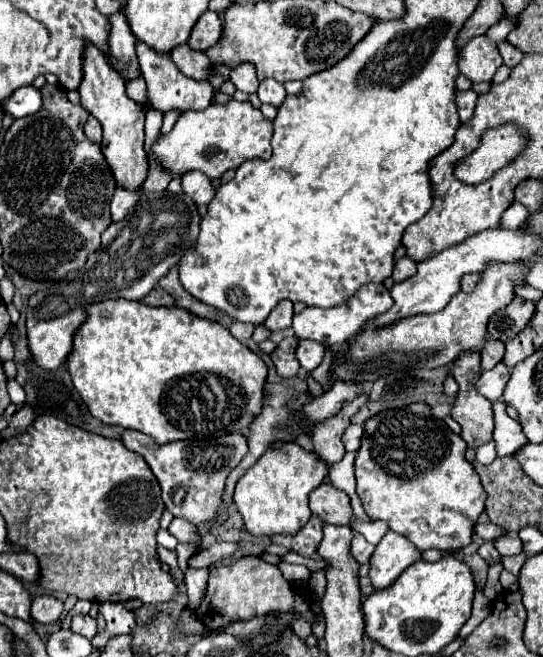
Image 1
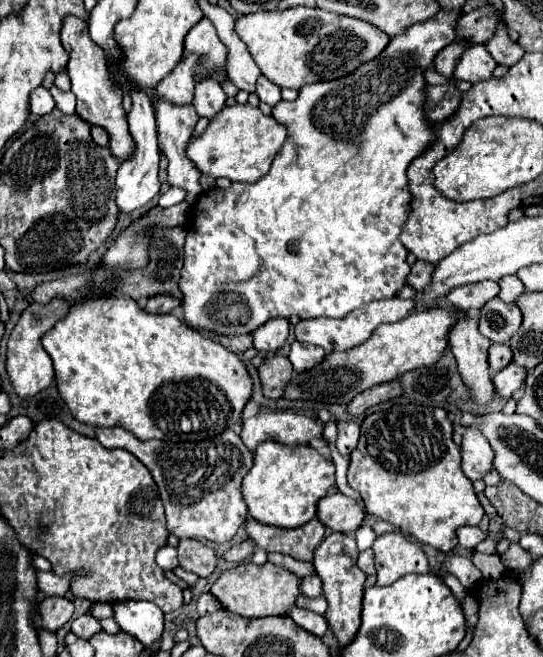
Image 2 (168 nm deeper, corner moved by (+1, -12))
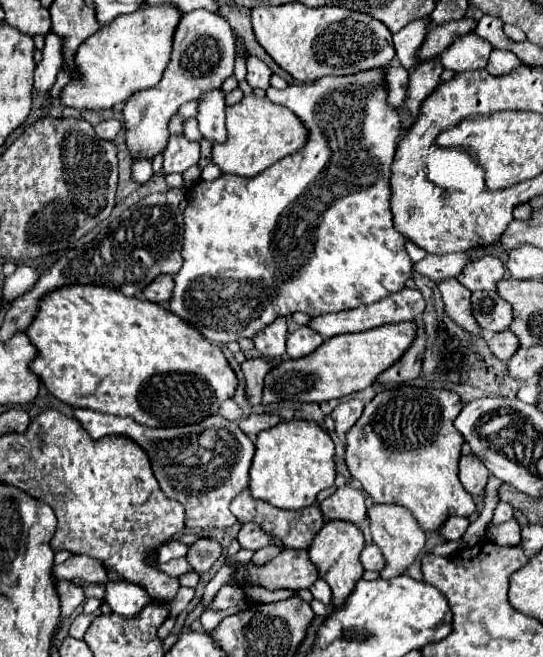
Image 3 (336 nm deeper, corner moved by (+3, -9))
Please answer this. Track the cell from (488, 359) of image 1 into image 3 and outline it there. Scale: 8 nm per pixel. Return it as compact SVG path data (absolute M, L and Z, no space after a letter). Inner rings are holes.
M507 329L505 333L497 333L497 335L491 335L487 339L487 345L491 349L491 353L499 359L499 361L509 361L511 355L519 349L517 347L517 337L513 337L513 333Z

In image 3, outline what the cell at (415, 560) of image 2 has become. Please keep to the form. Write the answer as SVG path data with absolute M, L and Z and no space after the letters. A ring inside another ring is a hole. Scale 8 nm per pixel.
M373 505L369 509L369 521L371 521L371 535L373 535L373 543L381 549L383 557L385 557L385 569L381 569L381 577L383 579L393 579L403 575L413 561L417 559L417 555L423 551L425 547L425 531L417 525L417 521L413 519L413 515L399 505Z

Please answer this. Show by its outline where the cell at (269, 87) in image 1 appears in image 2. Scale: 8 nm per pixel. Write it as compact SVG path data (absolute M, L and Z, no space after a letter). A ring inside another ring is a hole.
M263 74L257 80L257 90L255 92L257 92L259 100L267 102L269 106L273 106L273 104L277 104L281 100L281 88L277 84L273 84L271 80L267 80Z

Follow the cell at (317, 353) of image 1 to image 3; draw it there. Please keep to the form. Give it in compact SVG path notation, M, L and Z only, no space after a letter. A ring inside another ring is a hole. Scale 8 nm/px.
M299 327L297 331L293 331L293 333L287 337L287 355L289 355L291 359L305 357L305 355L313 353L321 343L323 343L323 337L321 337L321 335L311 333L311 329Z

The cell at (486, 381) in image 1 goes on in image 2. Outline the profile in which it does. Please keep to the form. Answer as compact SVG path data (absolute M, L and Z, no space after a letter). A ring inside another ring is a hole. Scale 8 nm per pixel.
M511 362L509 366L505 366L503 370L499 370L499 372L493 376L495 390L497 390L501 396L511 398L511 396L523 386L525 376L527 376L527 368L517 366L517 364Z

